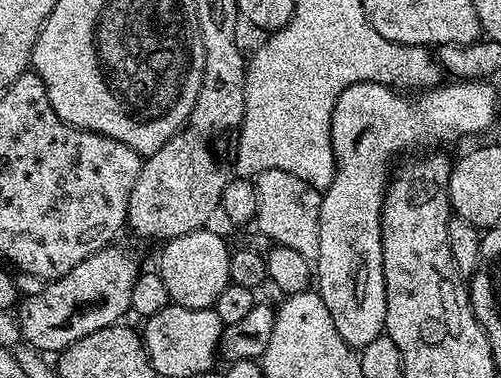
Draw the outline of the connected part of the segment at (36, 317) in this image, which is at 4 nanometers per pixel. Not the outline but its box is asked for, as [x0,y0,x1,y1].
[17,244,141,352]

